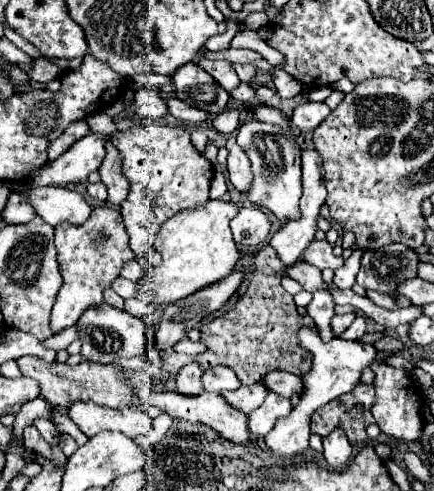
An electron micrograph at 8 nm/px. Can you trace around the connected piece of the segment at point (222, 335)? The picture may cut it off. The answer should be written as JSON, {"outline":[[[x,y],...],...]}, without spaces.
{"outline":[[[259,248],[253,254],[253,266],[247,278],[247,292],[237,300],[235,308],[201,326],[201,342],[207,344],[207,352],[191,358],[187,354],[177,354],[169,350],[169,354],[165,354],[163,358],[161,368],[171,378],[175,378],[177,370],[181,370],[181,366],[189,364],[191,360],[199,362],[203,370],[221,364],[229,366],[237,374],[241,384],[255,384],[271,370],[285,370],[297,376],[305,374],[305,370],[309,370],[311,366],[311,358],[305,350],[299,348],[297,330],[301,326],[309,326],[315,330],[315,326],[313,322],[309,322],[307,316],[301,316],[297,312],[293,296],[281,286],[279,272],[283,268],[285,264],[277,258],[273,248]]]}

